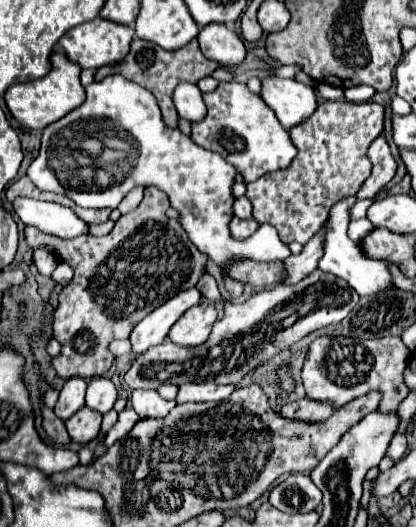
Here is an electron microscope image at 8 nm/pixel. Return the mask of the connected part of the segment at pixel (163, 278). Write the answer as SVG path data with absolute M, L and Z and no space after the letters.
M155 186L145 188L145 196L139 208L133 210L131 214L121 216L107 236L95 238L95 236L83 234L71 240L61 240L35 230L33 226L27 226L25 242L33 250L51 246L61 256L61 262L69 264L75 272L71 284L61 290L59 306L53 312L53 332L61 344L61 352L59 352L59 358L51 358L51 364L57 376L65 380L73 376L83 376L87 380L95 376L105 376L105 372L111 368L115 360L115 356L109 352L107 346L117 338L129 338L135 324L141 322L149 312L165 304L171 296L193 288L199 282L199 278L205 274L205 264L207 264L207 256L201 254L193 246L193 242L189 242L179 222L169 220L163 214L163 192Z

